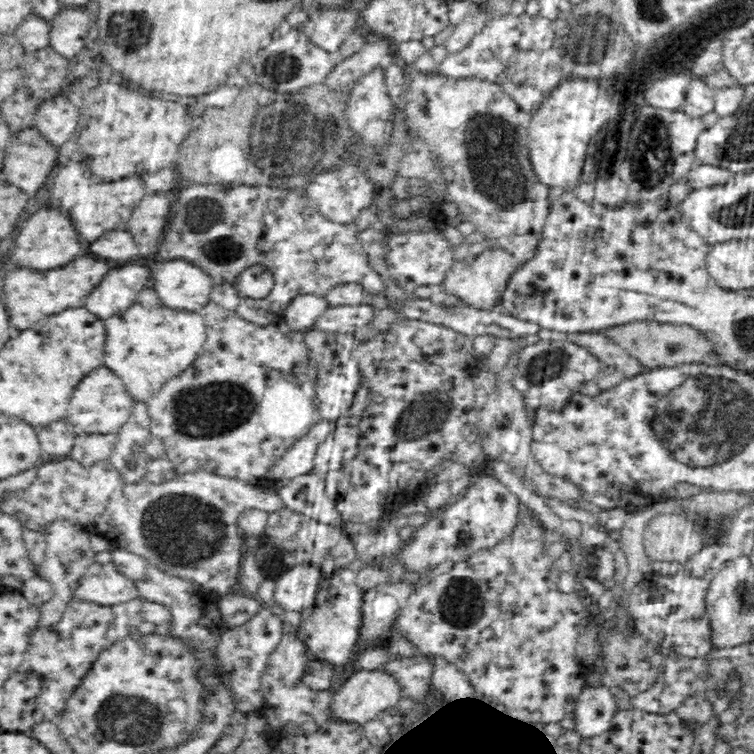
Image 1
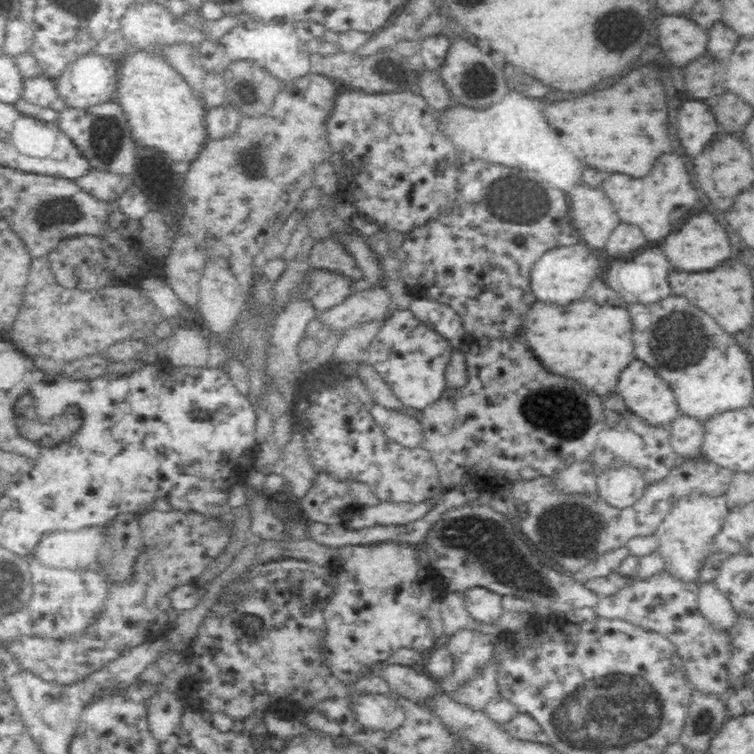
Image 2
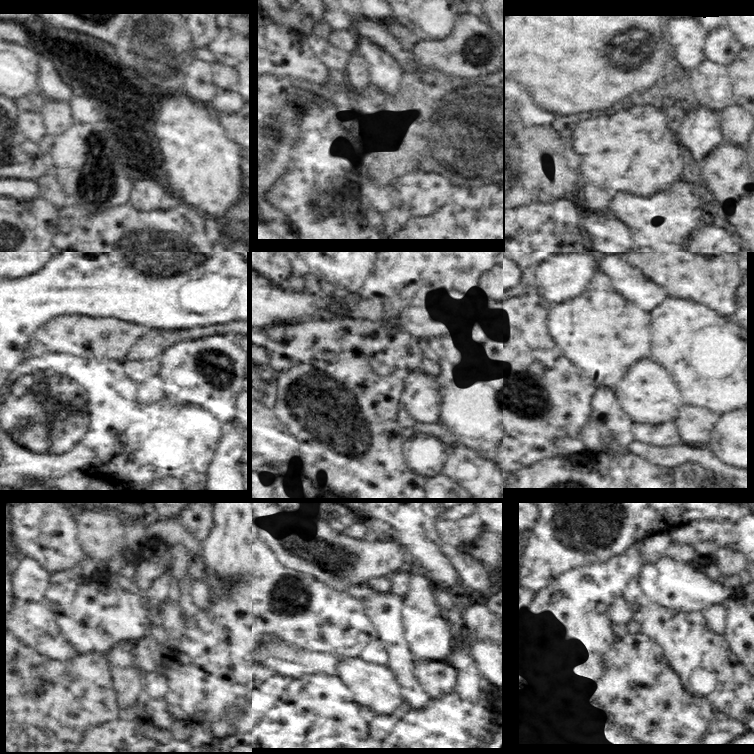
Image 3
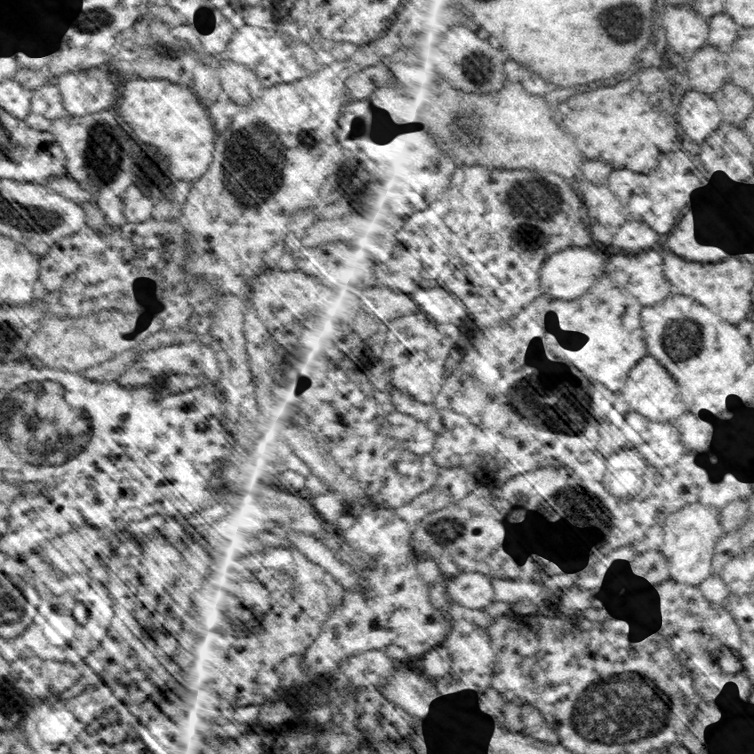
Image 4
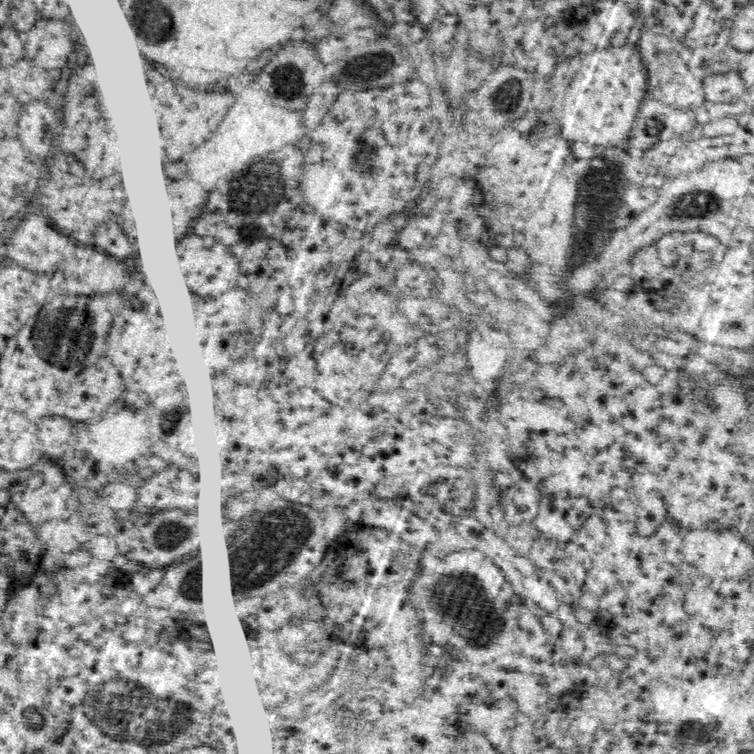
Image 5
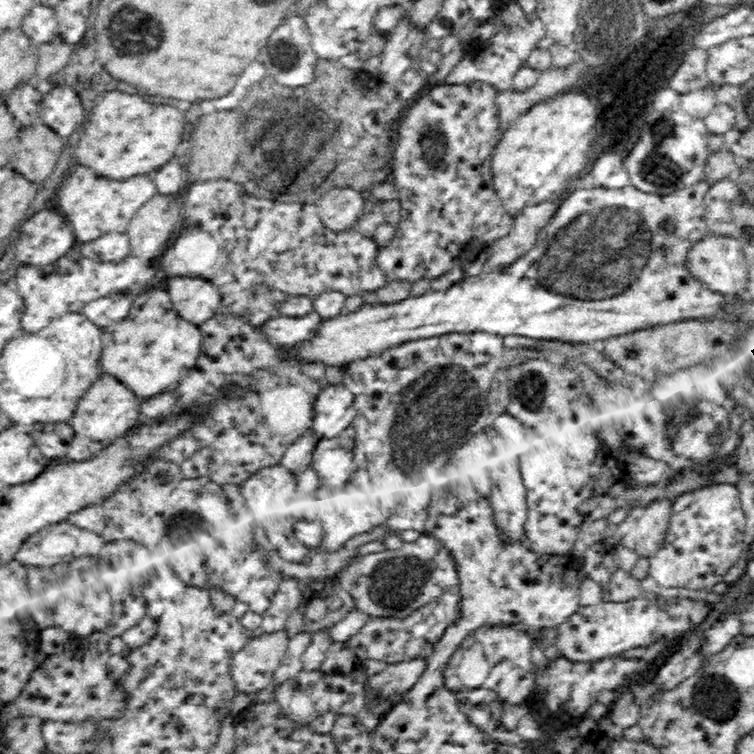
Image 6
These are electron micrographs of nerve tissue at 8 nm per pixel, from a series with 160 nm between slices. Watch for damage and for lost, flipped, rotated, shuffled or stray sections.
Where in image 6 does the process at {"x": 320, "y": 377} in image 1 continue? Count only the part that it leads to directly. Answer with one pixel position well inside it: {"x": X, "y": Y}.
{"x": 334, "y": 408}

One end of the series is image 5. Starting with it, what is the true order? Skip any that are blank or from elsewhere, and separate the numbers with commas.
5, 2, 4, 1, 3, 6

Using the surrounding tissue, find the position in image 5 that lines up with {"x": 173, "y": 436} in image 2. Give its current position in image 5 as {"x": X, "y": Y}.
{"x": 599, "y": 432}

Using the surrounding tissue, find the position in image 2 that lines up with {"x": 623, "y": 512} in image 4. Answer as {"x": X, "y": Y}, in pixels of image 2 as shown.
{"x": 621, "y": 519}

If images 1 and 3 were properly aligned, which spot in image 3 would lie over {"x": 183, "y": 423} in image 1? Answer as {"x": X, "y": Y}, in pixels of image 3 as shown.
{"x": 563, "y": 408}

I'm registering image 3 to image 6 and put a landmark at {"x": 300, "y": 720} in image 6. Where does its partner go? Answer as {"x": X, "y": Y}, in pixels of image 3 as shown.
{"x": 445, "y": 711}

